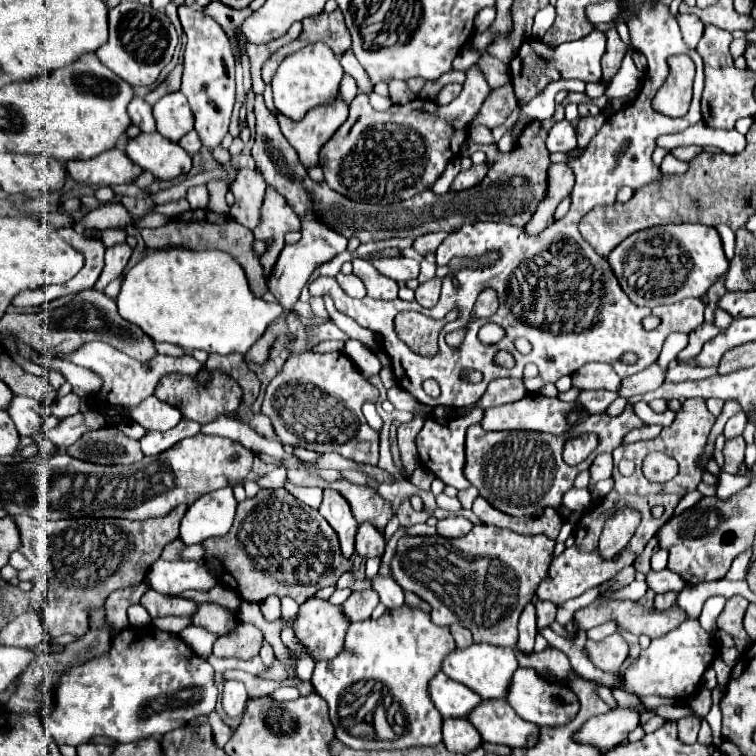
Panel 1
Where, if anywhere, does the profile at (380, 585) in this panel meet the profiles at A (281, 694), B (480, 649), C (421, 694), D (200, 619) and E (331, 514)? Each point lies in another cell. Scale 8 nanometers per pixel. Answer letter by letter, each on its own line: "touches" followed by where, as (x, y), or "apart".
A: apart
B: apart
C: touches (395, 607)
D: apart
E: apart

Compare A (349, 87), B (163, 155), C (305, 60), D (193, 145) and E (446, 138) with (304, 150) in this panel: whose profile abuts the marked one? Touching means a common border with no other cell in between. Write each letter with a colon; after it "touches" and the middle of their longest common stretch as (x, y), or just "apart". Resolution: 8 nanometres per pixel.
A: touches (344, 98)
B: apart
C: touches (309, 109)
D: apart
E: touches (333, 133)

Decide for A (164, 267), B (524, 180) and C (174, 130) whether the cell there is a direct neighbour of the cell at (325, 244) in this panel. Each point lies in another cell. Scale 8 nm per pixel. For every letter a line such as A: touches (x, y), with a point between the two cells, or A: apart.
A: touches (281, 306)
B: touches (324, 223)
C: apart

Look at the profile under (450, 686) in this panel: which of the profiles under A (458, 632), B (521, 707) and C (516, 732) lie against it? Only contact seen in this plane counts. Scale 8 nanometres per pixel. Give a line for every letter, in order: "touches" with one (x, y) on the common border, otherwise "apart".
A: apart
B: apart
C: touches (473, 708)

